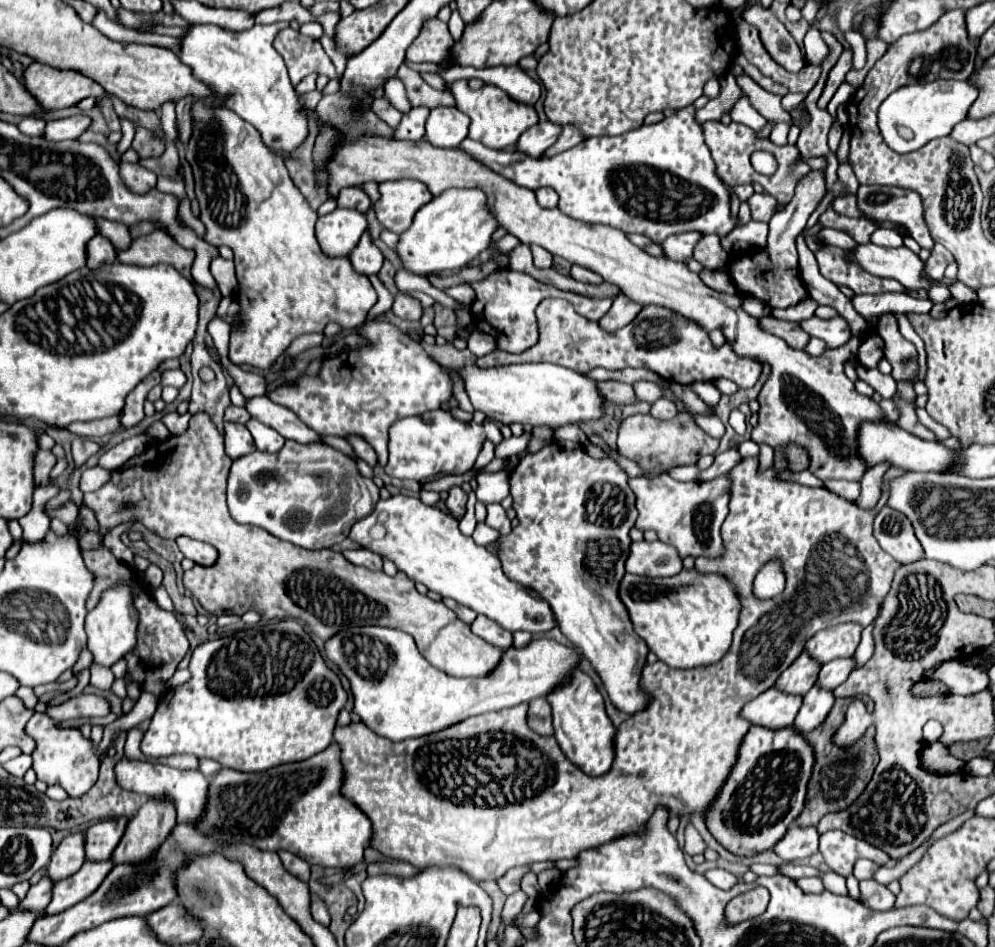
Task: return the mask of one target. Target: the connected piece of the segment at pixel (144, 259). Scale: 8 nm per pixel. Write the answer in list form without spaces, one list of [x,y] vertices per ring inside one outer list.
[[[155,230],[143,238],[133,240],[131,248],[119,252],[117,260],[123,264],[137,264],[137,266],[169,264],[169,266],[177,268],[179,272],[185,266],[185,278],[189,278],[195,284],[195,280],[191,276],[195,252],[179,246],[169,234],[165,234],[161,230]]]

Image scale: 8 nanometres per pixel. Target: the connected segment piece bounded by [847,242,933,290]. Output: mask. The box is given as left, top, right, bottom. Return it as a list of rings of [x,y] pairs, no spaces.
[[[857,244],[847,254],[855,264],[879,278],[893,278],[907,290],[929,288],[933,282],[925,276],[925,264],[909,248],[883,248],[877,244]]]

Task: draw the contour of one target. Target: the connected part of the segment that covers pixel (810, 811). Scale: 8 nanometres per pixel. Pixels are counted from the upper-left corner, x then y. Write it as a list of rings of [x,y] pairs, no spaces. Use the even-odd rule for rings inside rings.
[[[837,698],[835,706],[829,712],[829,716],[825,718],[825,722],[821,726],[817,726],[813,732],[807,734],[811,746],[815,748],[817,762],[815,762],[815,768],[813,768],[813,778],[809,782],[805,810],[797,818],[799,826],[817,826],[817,822],[827,812],[845,810],[845,806],[851,806],[853,800],[857,798],[857,794],[861,794],[861,790],[869,784],[869,778],[873,776],[873,770],[879,762],[879,754],[877,754],[877,748],[875,748],[875,730],[873,730],[873,726],[853,746],[839,748],[839,746],[833,744],[831,738],[837,732],[837,728],[843,724],[849,702],[851,702],[851,698]]]

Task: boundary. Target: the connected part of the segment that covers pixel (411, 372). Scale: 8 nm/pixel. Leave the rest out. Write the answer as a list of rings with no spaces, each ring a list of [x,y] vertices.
[[[371,275],[369,279],[378,301],[368,312],[365,324],[357,330],[367,344],[343,350],[337,356],[325,356],[317,376],[303,374],[295,382],[271,392],[269,398],[293,410],[307,426],[323,436],[361,436],[377,452],[379,466],[385,466],[389,426],[405,416],[417,416],[441,408],[449,398],[453,398],[453,380],[443,366],[427,356],[421,344],[413,342],[395,324],[375,319],[377,309],[391,307],[394,299],[377,275]]]

